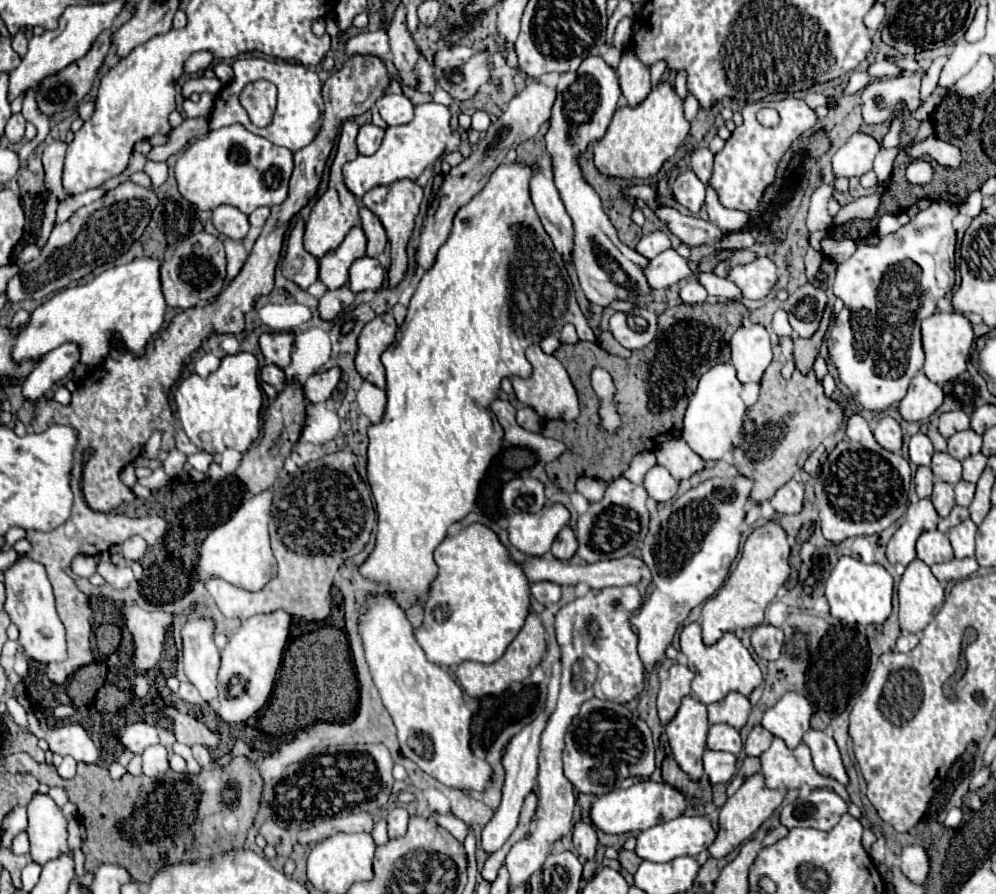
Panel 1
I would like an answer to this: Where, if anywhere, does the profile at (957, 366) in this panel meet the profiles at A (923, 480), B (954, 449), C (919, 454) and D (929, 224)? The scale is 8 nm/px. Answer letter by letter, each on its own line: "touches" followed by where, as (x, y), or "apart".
A: apart
B: apart
C: apart
D: touches (921, 341)

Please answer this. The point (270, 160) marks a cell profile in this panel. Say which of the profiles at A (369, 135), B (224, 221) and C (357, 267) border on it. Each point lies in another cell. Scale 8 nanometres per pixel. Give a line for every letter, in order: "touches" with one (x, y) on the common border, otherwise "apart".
A: apart
B: touches (233, 206)
C: apart

